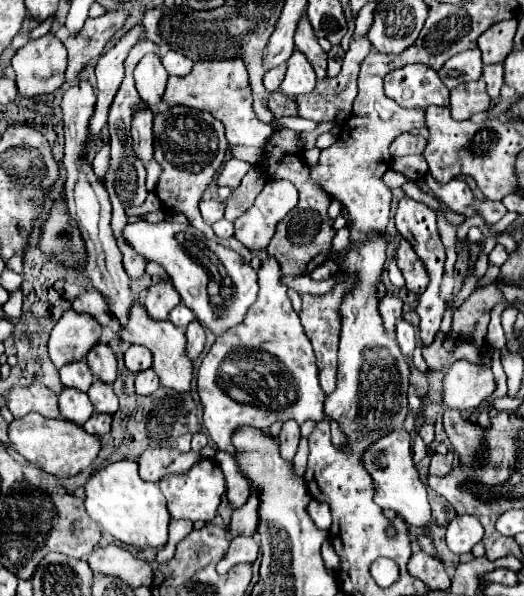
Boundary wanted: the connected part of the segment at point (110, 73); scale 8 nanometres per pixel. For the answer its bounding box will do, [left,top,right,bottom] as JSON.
[90,24,144,158]

